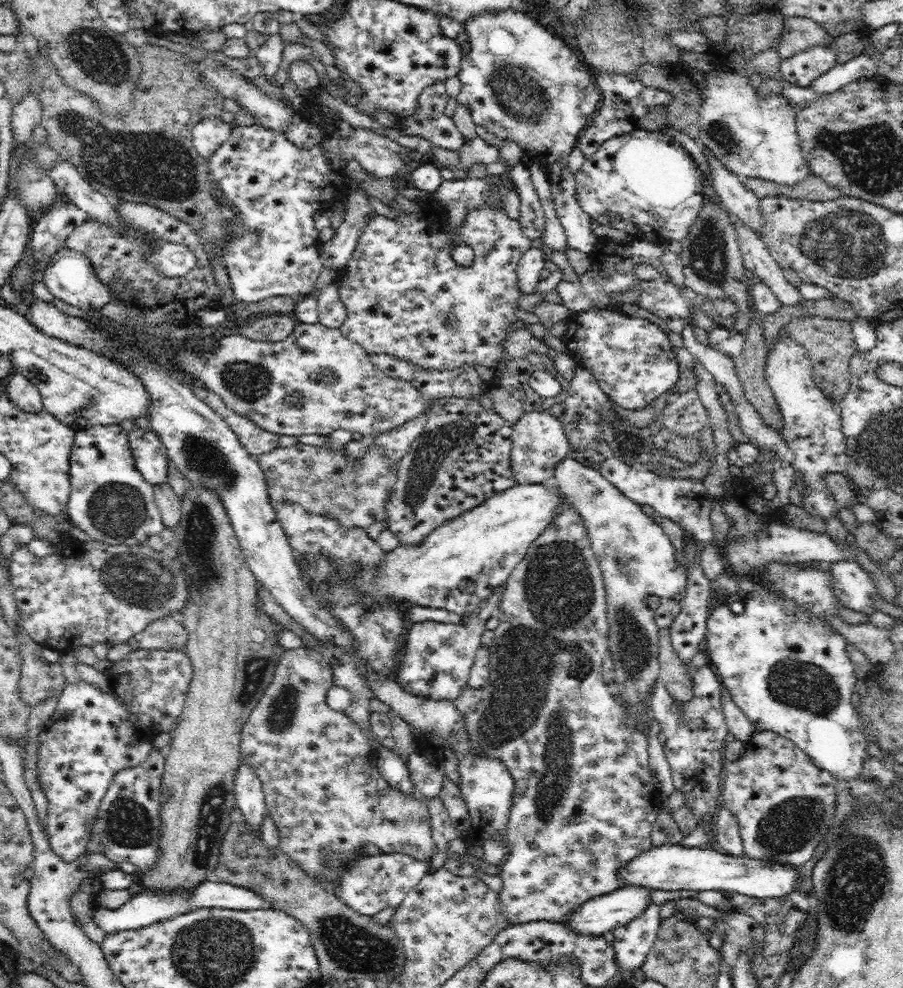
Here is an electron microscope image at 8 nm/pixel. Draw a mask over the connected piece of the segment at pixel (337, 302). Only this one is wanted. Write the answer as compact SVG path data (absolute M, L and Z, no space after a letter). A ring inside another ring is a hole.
M335 281L314 295L319 311L319 322L328 328L339 328L347 317L346 307L340 299L340 289Z

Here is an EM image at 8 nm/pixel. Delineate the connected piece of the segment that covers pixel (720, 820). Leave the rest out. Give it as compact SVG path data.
M720 808L716 813L714 823L714 847L724 855L743 856L743 840L740 838L740 829L732 812L726 808Z

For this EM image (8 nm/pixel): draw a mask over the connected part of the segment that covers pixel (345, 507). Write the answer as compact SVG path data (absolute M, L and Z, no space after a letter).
M372 442L364 456L354 458L351 454L342 450L334 452L326 446L312 446L308 444L296 443L292 446L276 447L266 454L255 457L260 463L266 485L268 485L268 498L275 511L282 504L300 504L309 514L326 515L338 520L344 527L368 528L370 524L380 521L387 524L387 500L394 488L397 479L397 465L391 464L389 458L383 454L381 448Z

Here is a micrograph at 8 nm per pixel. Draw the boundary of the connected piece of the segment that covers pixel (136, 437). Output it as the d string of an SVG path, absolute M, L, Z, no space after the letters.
M136 426L128 432L128 441L134 455L136 468L148 484L168 483L168 458L166 447L154 431Z

